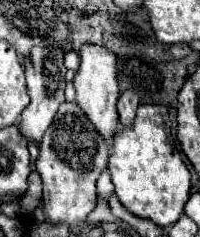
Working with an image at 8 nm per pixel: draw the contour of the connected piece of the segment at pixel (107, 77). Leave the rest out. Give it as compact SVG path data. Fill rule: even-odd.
M84 43L80 49L80 67L72 79L76 89L76 103L82 107L82 111L88 115L88 119L96 125L98 133L104 139L112 139L116 127L118 127L118 81L116 81L116 53L108 47L96 45L96 43Z

